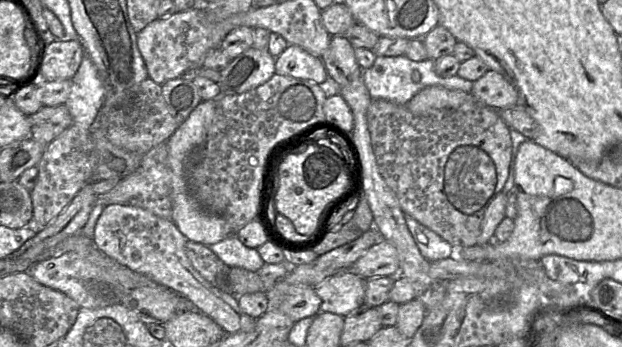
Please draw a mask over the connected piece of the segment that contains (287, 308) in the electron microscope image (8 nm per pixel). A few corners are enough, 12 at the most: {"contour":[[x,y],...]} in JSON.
{"contour":[[278,280],[266,295],[294,323],[320,312],[314,287]]}

